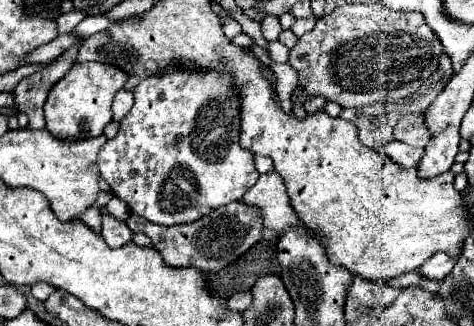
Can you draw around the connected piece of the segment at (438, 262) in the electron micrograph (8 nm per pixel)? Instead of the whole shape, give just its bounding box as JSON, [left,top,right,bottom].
[420,255,456,281]

